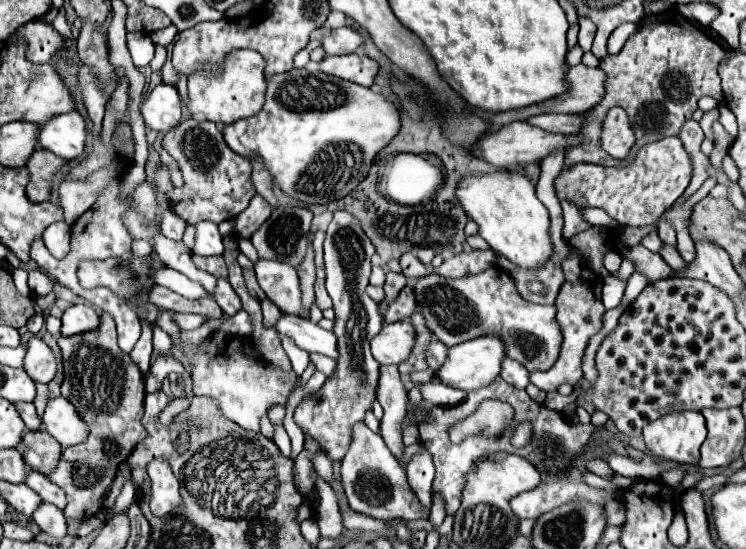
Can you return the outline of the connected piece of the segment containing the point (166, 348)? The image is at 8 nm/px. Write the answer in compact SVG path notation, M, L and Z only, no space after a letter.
M151 324L151 326L153 326L153 334L155 334L155 340L153 340L155 356L167 356L167 354L171 354L173 344L171 344L169 336L165 336L165 332L161 332L161 328L157 328L155 324Z

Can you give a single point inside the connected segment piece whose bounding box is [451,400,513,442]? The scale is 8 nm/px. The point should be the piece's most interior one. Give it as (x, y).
(491, 417)

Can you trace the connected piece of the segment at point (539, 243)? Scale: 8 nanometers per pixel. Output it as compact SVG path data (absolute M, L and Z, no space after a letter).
M497 170L489 174L471 174L459 182L457 200L461 202L465 214L479 224L479 234L489 242L489 246L515 262L521 268L537 268L551 256L551 240L549 240L549 212L543 202L535 194L535 186L527 180L527 176L513 170Z

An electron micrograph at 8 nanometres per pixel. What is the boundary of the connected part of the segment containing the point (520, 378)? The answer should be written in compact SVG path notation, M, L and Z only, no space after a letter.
M505 358L501 362L501 378L517 388L525 388L529 384L529 372L511 358Z

